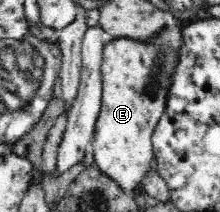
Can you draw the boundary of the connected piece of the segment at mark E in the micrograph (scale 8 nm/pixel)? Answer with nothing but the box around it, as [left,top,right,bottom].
[90,27,182,192]

